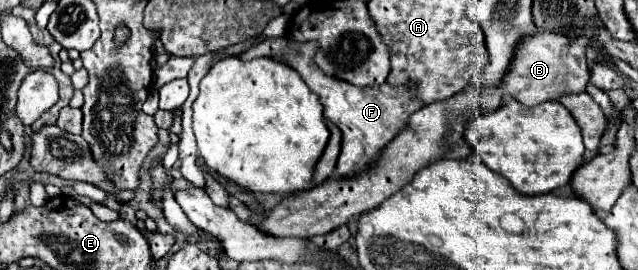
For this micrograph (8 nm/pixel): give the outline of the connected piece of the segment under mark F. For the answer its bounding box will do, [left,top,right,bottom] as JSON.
[241,36,423,176]

